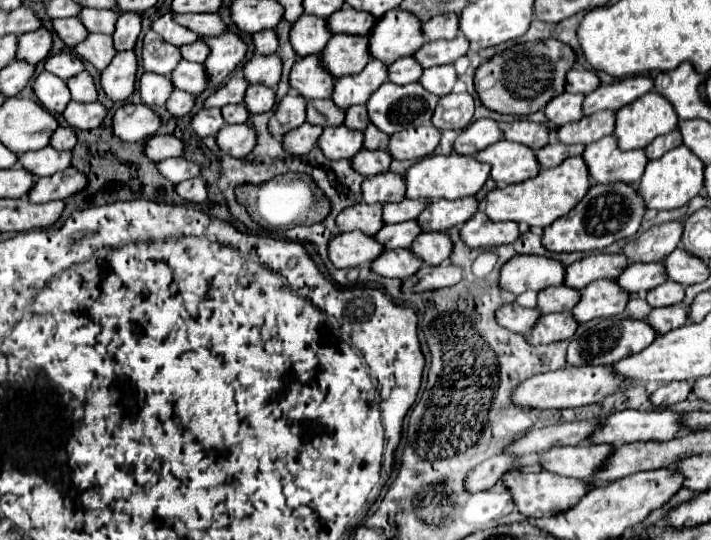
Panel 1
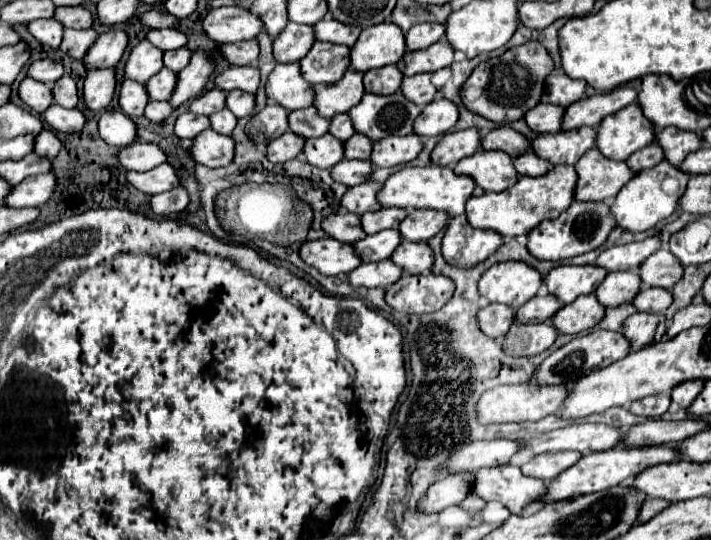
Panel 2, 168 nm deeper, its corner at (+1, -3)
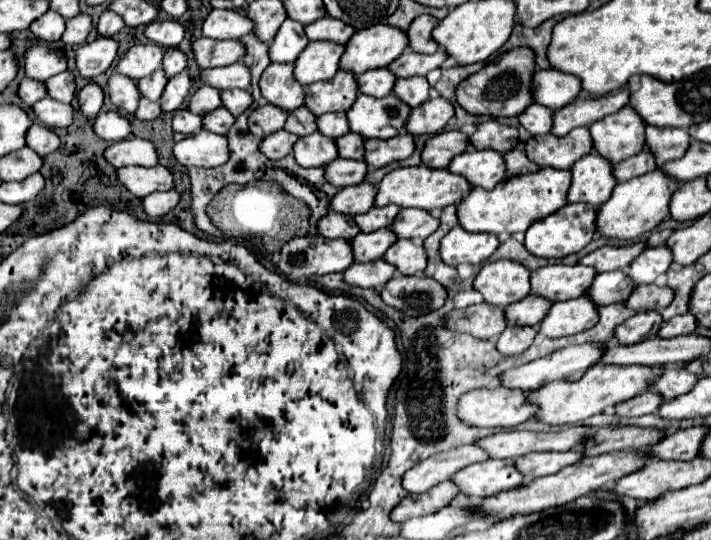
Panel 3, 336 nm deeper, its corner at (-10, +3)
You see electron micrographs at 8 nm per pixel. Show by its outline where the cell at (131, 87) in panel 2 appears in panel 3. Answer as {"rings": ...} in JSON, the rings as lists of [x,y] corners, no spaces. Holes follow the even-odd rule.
{"rings":[[[112,74],[112,78],[108,80],[108,96],[112,104],[126,114],[134,114],[140,102],[140,90],[136,86],[136,80],[124,78],[122,74]]]}

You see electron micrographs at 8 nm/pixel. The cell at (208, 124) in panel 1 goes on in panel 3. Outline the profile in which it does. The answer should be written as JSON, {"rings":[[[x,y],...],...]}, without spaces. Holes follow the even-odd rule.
{"rings":[[[188,108],[178,110],[172,120],[172,128],[182,134],[196,134],[202,128],[202,116],[192,114]]]}

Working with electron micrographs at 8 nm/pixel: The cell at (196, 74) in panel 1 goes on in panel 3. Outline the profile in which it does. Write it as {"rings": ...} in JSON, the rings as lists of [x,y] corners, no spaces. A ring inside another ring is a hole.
{"rings":[[[156,70],[154,74],[138,80],[138,90],[142,96],[146,96],[148,100],[156,102],[162,92],[164,92],[164,86],[168,84],[168,78],[164,78],[164,70]]]}

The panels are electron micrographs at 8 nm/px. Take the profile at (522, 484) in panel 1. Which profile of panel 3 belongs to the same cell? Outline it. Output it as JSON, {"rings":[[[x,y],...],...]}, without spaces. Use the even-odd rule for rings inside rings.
{"rings":[[[510,458],[470,464],[468,468],[456,472],[452,482],[456,482],[460,492],[470,498],[488,498],[526,484],[524,476],[516,470],[516,464]]]}

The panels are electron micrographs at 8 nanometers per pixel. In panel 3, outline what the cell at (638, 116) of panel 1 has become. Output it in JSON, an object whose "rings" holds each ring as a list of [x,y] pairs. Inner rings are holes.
{"rings":[[[628,106],[590,126],[596,152],[612,164],[638,154],[646,146],[644,130],[646,126],[636,118],[636,110],[628,110]]]}

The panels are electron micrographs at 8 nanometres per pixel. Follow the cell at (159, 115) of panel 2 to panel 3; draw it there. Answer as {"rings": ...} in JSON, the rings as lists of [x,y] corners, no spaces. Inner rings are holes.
{"rings":[[[146,98],[140,100],[140,106],[134,114],[136,118],[140,120],[154,120],[154,118],[160,118],[162,116],[162,110],[160,110],[160,102],[148,102]]]}

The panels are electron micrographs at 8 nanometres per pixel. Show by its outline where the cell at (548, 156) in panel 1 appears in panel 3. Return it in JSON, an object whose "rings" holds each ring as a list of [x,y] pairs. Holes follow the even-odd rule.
{"rings":[[[512,150],[508,154],[504,154],[504,160],[506,160],[506,170],[508,170],[508,176],[518,176],[518,174],[530,174],[530,172],[536,172],[540,166],[536,162],[532,162],[524,150]]]}

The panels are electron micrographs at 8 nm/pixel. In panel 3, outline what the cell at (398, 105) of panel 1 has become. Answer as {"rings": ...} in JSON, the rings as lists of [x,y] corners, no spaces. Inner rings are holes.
{"rings":[[[360,94],[352,108],[346,112],[350,130],[364,138],[392,138],[404,132],[410,118],[410,106],[404,106],[394,94],[386,98],[368,98]]]}

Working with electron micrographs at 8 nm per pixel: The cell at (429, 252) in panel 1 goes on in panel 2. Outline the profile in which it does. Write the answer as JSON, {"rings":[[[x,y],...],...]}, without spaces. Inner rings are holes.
{"rings":[[[403,240],[391,254],[391,262],[395,262],[407,274],[425,274],[433,268],[433,250],[425,244],[413,244]]]}

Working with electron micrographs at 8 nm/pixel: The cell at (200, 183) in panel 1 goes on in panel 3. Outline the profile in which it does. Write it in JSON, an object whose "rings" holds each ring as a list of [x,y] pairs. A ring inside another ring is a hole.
{"rings":[[[168,190],[168,192],[156,192],[150,194],[142,200],[144,210],[148,216],[164,216],[168,214],[172,208],[176,208],[180,202],[180,192],[178,190]]]}

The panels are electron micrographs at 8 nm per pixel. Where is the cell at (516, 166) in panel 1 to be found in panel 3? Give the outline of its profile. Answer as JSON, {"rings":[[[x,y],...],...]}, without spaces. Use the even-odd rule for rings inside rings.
{"rings":[[[470,150],[452,160],[450,170],[454,174],[466,176],[476,188],[492,190],[506,178],[504,156],[494,150]]]}

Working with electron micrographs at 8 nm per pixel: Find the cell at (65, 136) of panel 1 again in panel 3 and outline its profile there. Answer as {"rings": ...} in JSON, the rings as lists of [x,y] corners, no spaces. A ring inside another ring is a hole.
{"rings":[[[34,122],[34,126],[26,134],[26,146],[38,152],[40,156],[48,156],[60,148],[60,138],[40,122]]]}

